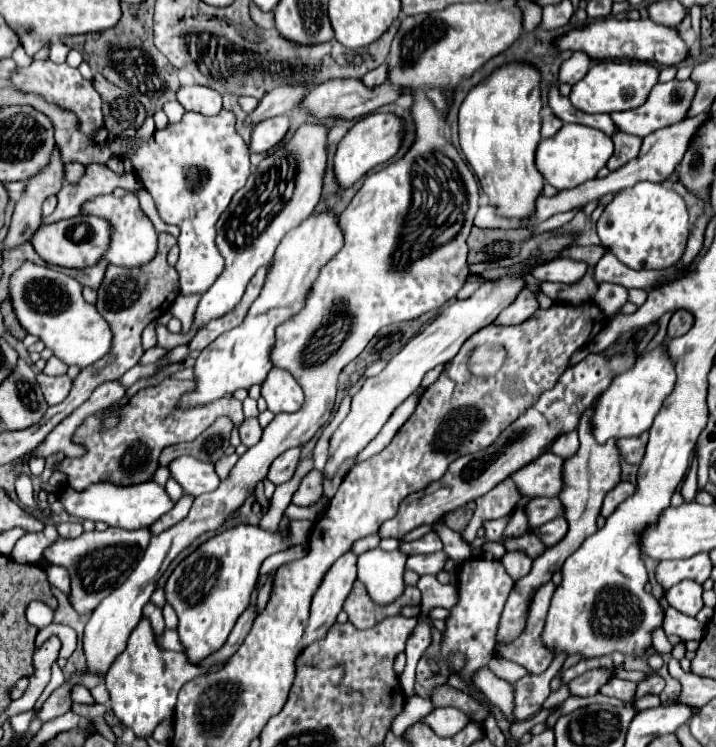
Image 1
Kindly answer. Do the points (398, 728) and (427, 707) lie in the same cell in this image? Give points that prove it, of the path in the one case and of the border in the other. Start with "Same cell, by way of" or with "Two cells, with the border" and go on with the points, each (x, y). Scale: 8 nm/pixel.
Same cell, by way of (411, 713)

